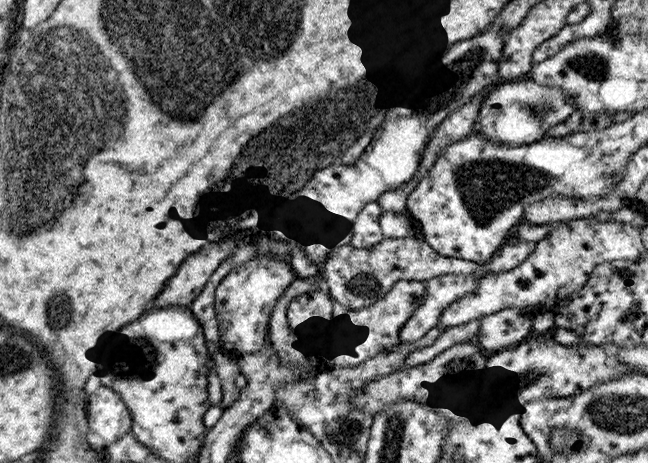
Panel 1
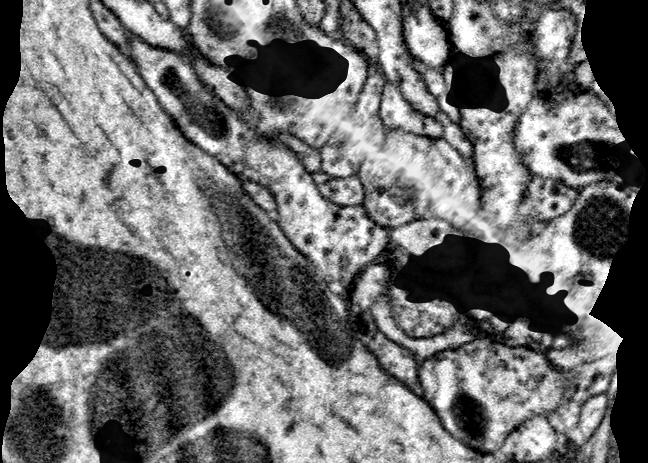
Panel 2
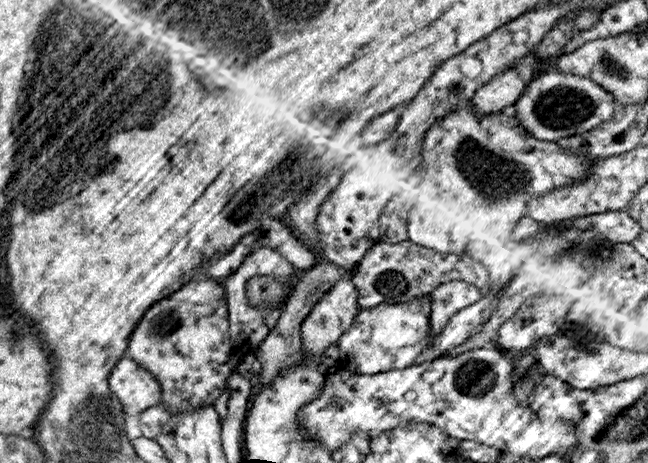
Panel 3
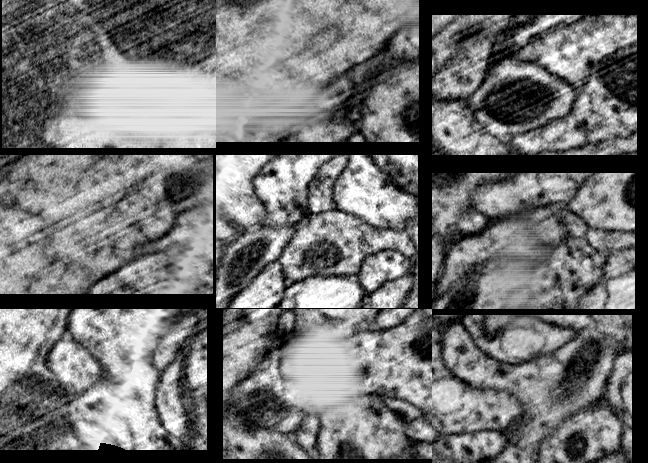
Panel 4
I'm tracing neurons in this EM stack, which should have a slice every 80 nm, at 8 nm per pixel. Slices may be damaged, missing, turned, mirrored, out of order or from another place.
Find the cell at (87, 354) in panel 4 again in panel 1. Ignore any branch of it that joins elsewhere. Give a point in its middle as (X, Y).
(108, 416)

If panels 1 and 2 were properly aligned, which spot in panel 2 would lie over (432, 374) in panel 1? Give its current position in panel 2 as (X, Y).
(477, 114)

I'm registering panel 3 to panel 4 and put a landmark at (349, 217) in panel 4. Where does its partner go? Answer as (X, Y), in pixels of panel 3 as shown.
(421, 246)

